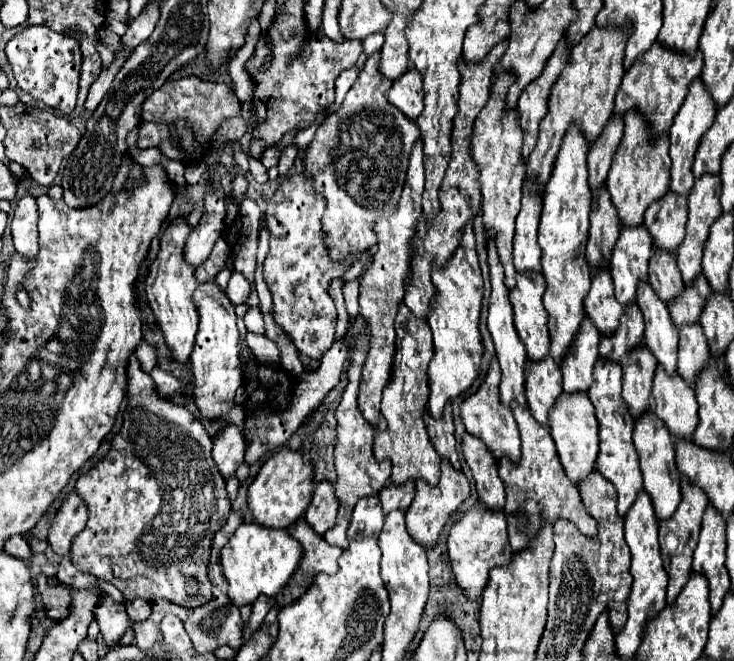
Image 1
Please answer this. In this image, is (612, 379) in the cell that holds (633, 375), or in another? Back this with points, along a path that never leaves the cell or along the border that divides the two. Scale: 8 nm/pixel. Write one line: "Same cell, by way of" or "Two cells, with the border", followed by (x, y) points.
Two cells, with the border (620, 361), (623, 370), (623, 390), (621, 395), (624, 399), (624, 402), (628, 405), (628, 408), (630, 409), (630, 414), (635, 419)

